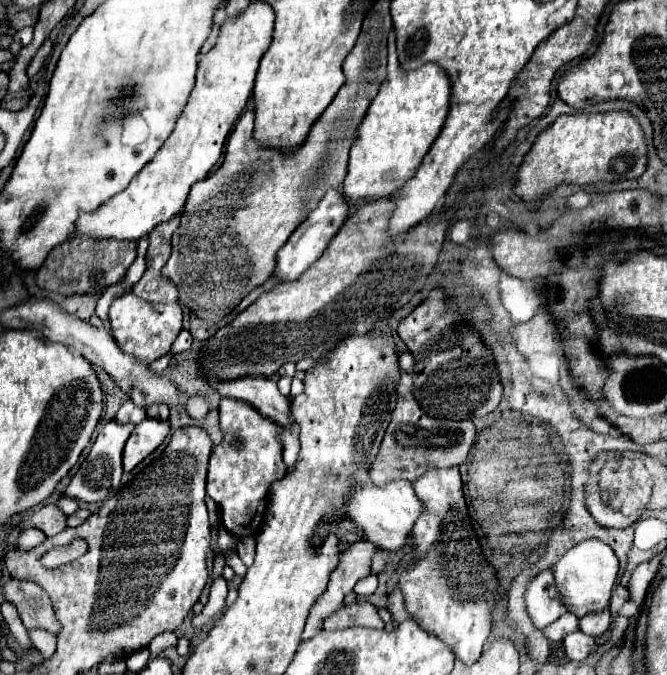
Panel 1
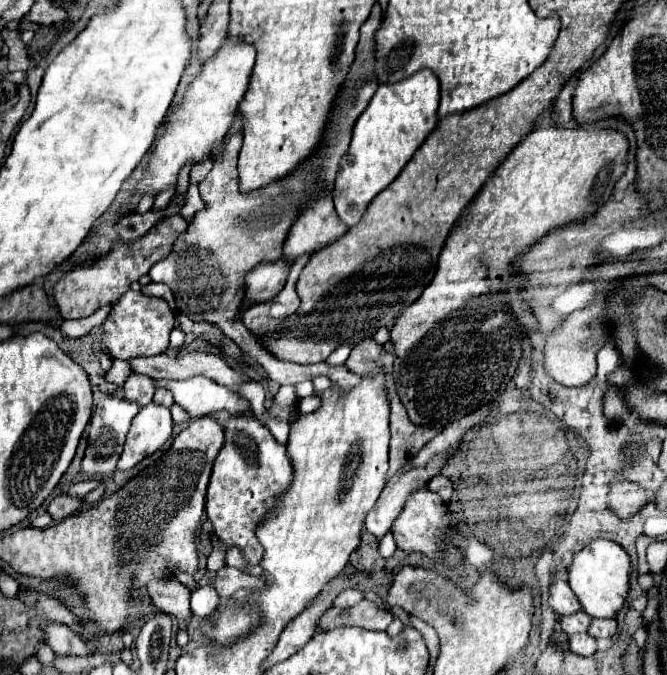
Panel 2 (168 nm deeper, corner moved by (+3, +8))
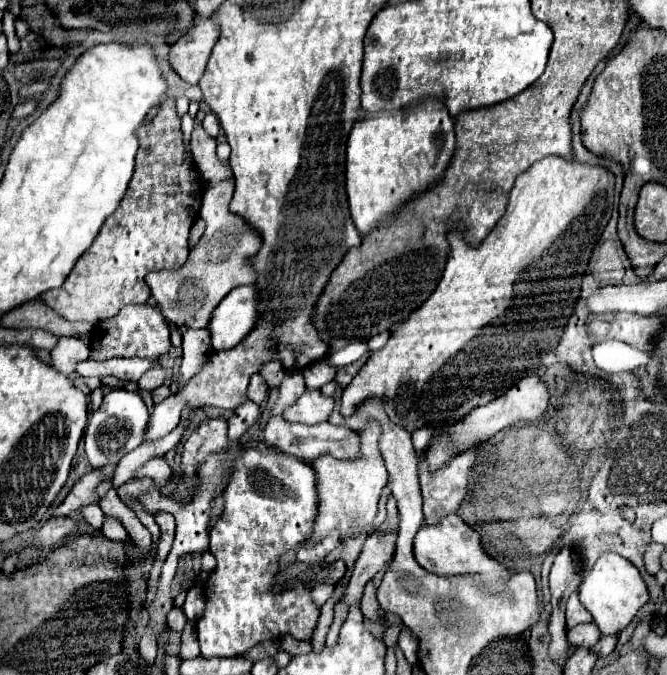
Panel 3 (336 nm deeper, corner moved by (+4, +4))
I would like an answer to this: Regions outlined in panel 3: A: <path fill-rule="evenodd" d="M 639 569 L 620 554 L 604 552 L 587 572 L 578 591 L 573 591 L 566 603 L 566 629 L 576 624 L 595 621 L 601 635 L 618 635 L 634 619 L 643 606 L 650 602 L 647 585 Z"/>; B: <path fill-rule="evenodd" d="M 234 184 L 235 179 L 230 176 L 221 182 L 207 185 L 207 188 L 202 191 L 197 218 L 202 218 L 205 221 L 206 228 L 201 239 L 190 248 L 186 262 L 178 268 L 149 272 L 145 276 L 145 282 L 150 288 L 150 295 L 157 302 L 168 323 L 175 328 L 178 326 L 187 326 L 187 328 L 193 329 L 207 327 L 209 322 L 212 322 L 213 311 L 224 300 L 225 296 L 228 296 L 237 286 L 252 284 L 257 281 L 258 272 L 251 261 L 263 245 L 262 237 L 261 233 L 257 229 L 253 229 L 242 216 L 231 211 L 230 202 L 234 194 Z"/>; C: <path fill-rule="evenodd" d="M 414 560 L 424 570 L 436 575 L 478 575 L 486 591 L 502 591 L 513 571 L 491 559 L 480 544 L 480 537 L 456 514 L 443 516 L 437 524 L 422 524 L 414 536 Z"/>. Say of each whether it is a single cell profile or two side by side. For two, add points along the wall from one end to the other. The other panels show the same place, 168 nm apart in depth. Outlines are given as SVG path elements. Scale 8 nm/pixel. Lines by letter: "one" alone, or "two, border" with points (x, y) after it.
A: two, border (577, 592), (580, 603), (590, 613), (592, 620)
B: one
C: one

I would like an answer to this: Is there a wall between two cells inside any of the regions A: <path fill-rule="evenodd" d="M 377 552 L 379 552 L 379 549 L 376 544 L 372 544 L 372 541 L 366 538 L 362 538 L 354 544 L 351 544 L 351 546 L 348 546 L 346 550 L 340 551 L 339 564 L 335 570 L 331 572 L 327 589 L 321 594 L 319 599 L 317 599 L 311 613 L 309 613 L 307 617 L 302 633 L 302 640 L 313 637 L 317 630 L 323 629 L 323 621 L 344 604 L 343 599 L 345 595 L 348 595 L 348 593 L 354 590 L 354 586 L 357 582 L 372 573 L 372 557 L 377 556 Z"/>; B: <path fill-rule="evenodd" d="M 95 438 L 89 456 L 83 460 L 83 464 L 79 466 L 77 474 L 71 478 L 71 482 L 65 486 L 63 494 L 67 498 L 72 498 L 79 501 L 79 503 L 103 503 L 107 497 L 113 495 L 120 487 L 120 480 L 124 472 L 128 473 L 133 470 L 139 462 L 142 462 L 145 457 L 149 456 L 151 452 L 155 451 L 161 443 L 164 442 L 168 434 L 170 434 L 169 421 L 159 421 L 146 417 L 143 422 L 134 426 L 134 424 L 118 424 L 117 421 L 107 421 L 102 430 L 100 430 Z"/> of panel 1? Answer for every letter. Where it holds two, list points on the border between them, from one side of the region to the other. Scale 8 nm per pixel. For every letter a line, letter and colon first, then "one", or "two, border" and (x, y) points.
A: one
B: two, border (134, 426), (125, 440), (121, 453), (121, 464), (124, 471)

